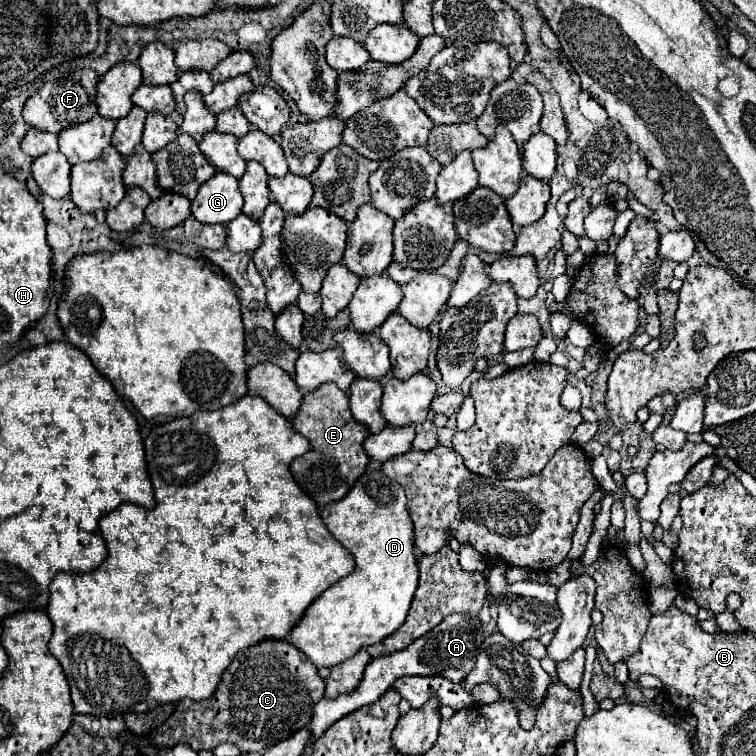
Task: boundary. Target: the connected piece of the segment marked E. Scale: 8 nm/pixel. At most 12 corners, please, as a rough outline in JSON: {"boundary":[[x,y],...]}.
{"boundary":[[325,383],[303,397],[293,427],[311,453],[299,487],[325,507],[365,473],[369,431],[349,395]]}

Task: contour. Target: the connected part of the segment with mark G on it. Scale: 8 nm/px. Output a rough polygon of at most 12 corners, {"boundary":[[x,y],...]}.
{"boundary":[[215,173],[191,201],[193,217],[207,225],[241,213],[237,179]]}

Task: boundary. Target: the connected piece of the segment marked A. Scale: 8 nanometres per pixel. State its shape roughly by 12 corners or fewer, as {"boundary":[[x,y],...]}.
{"boundary":[[449,615],[399,653],[373,659],[353,695],[321,699],[313,741],[405,675],[463,683],[485,629]]}

